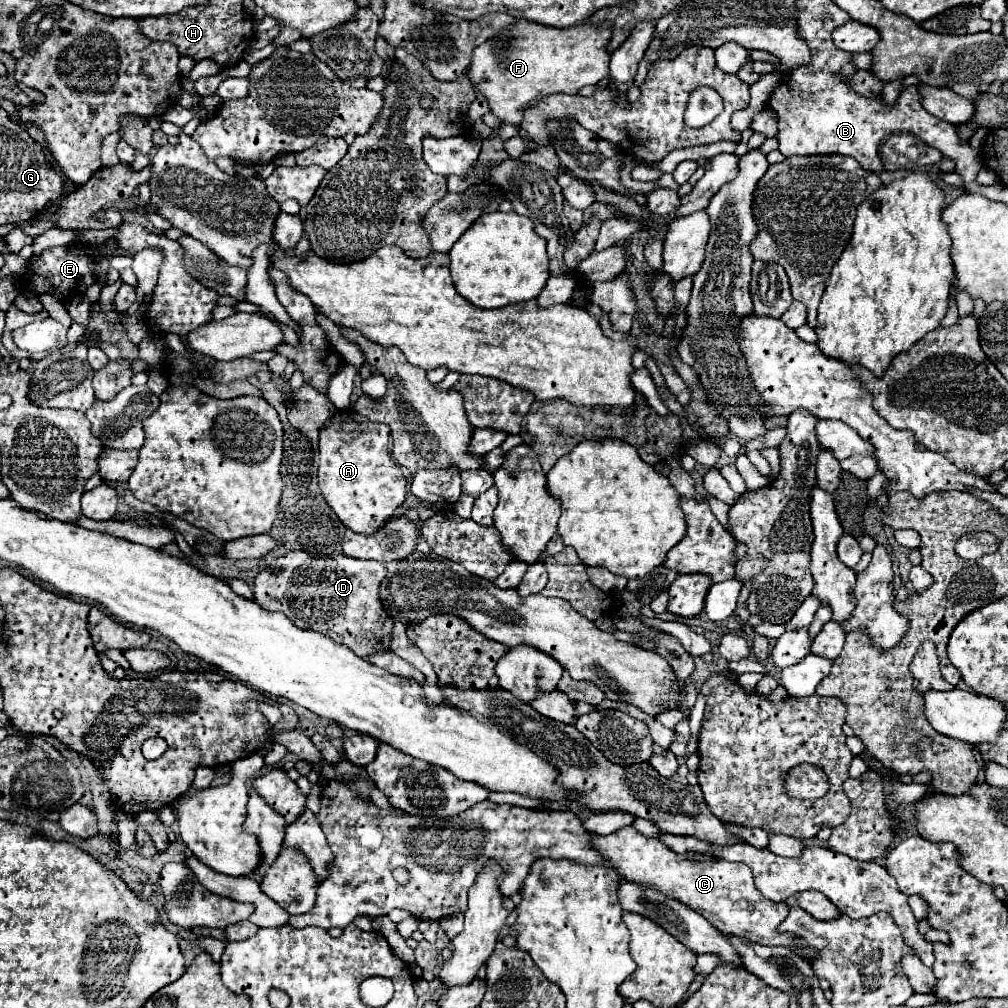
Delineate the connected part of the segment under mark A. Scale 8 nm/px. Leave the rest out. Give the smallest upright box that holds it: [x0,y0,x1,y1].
[319,411,407,535]

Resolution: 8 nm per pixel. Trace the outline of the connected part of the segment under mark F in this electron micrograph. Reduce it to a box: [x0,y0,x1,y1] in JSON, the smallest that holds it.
[467,19,611,125]

